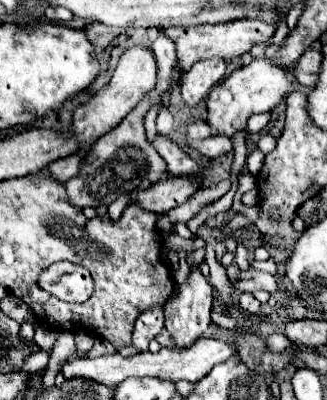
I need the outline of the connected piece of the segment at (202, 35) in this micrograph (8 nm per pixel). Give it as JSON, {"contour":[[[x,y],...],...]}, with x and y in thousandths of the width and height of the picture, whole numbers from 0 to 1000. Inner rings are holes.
{"contour":[[[719,50],[688,60],[621,60],[621,65],[572,65],[572,70],[505,70],[498,85],[535,105],[541,125],[541,165],[572,180],[596,155],[627,145],[731,145],[737,135],[761,130],[780,110],[817,105],[847,75],[847,60],[810,60],[798,50]]]}

